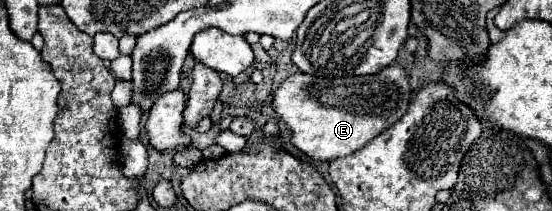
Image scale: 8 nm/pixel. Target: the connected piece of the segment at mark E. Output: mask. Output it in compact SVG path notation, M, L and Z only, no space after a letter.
M390 65L374 75L364 77L342 77L342 79L328 79L328 77L314 77L306 73L294 73L290 75L278 89L276 97L272 101L272 107L276 115L288 125L292 131L292 143L302 153L316 161L334 161L338 157L346 157L360 147L364 147L368 141L378 137L384 127L392 127L400 117L406 115L408 105L412 97L412 85L408 81L406 71L400 65Z

